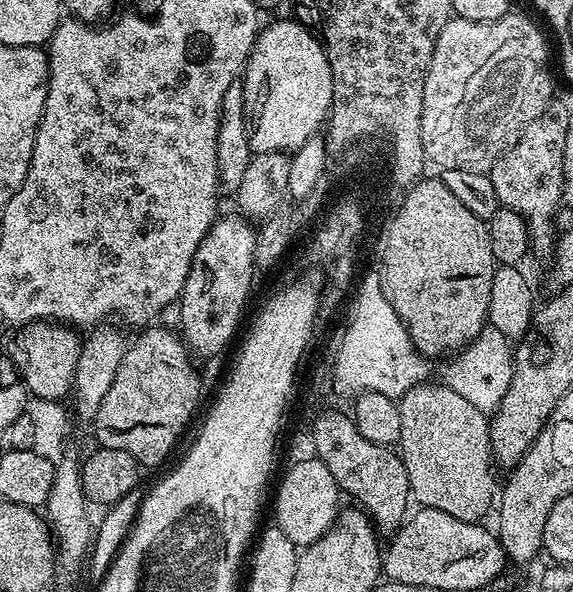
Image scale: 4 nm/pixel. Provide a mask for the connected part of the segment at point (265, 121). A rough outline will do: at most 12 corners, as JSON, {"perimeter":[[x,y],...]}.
{"perimeter":[[297,22],[258,33],[243,71],[249,149],[296,152],[333,77]]}

